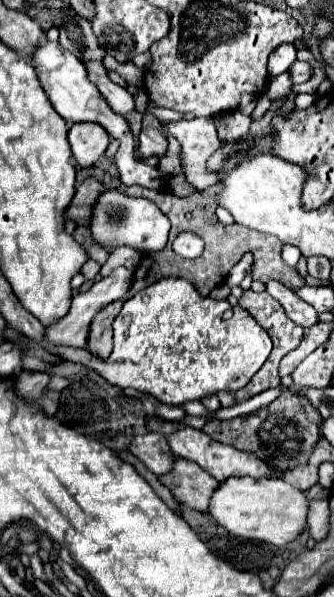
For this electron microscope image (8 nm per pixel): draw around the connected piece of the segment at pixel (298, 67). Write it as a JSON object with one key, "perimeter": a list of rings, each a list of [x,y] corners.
{"perimeter":[[[296,61],[290,71],[292,71],[292,81],[294,83],[304,83],[312,77],[312,65],[306,63],[306,61]]]}

